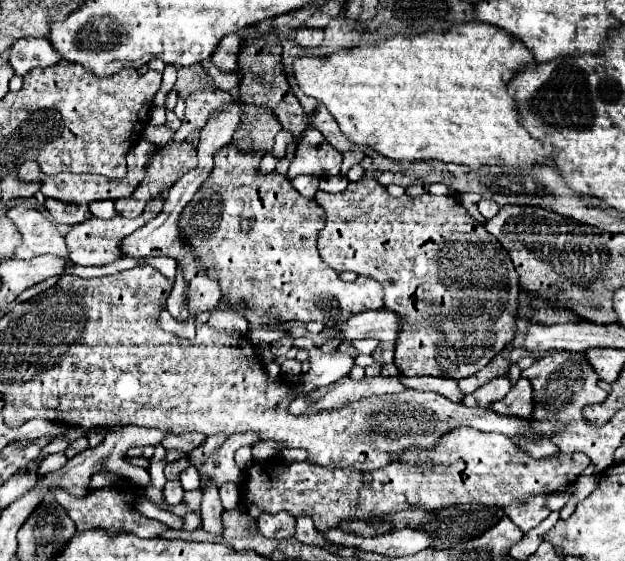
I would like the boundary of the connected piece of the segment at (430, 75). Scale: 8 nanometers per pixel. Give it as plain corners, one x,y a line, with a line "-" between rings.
455,23
451,31
393,35
373,45
335,51
327,57
297,57
293,71
299,89
319,99
339,123
343,135
389,159
439,159
469,165
531,167
549,159
551,147
533,139
519,123
515,103
505,85
519,67
535,63
531,51
513,35
489,23

